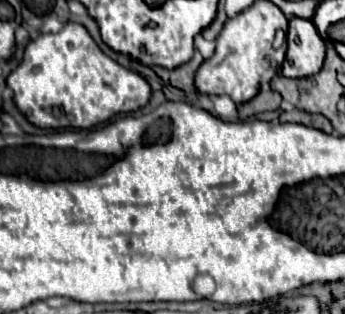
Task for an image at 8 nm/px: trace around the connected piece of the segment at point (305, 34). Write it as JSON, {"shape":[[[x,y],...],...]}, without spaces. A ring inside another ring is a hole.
{"shape":[[[292,17],[288,29],[288,53],[282,65],[284,77],[316,75],[326,57],[326,43],[310,19]]]}

